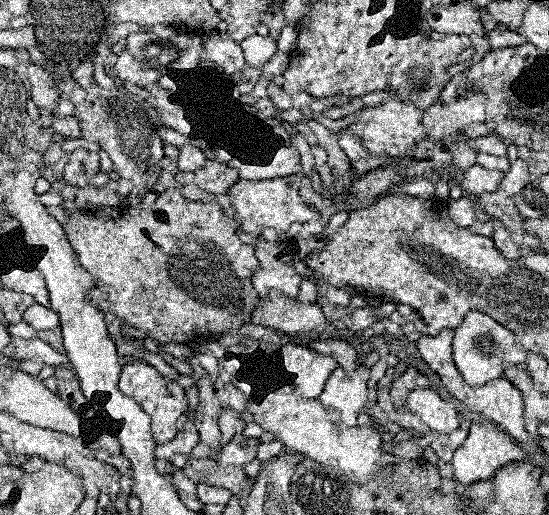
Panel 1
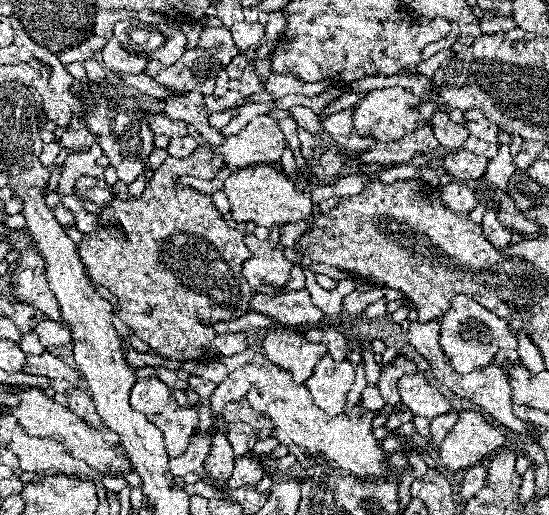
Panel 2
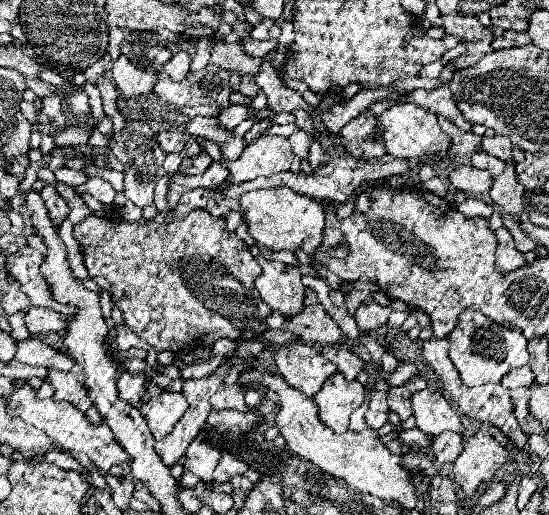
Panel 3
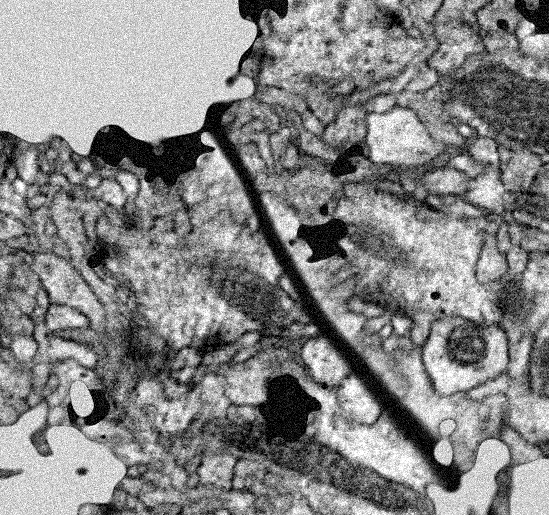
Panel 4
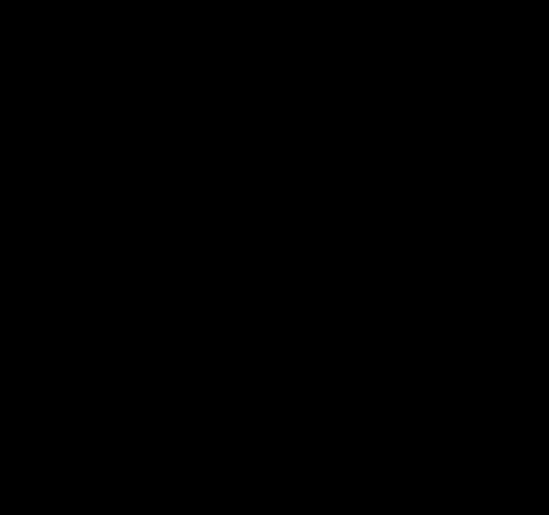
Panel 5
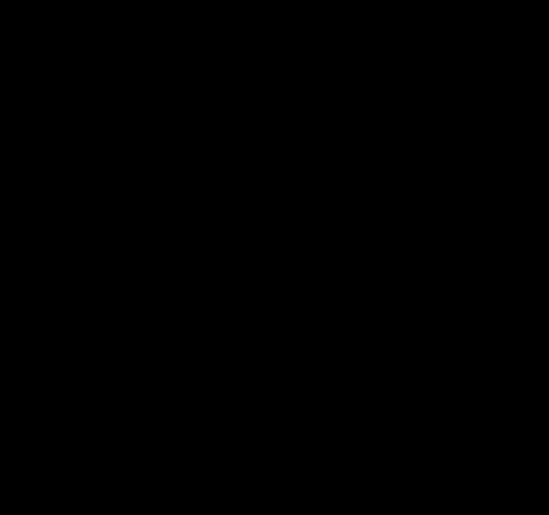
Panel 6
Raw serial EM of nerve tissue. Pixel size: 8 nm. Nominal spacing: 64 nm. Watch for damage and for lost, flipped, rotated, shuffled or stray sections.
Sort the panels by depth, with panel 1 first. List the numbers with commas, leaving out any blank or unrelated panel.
1, 2, 3, 4

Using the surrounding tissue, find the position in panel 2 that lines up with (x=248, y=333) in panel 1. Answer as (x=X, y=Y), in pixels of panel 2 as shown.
(x=237, y=318)

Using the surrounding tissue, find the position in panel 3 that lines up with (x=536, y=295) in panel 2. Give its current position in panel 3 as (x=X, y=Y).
(x=547, y=310)

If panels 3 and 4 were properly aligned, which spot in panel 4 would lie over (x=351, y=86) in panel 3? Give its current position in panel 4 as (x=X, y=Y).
(x=329, y=90)

